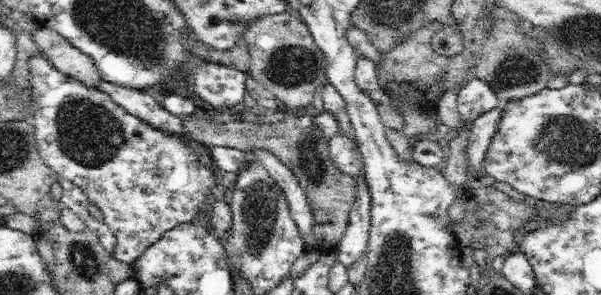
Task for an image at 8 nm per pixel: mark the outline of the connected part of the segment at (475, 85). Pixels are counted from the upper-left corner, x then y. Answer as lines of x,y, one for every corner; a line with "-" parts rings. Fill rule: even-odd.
473,75
457,94
458,112
464,121
473,122
478,116
494,110
497,104
498,97
488,83

